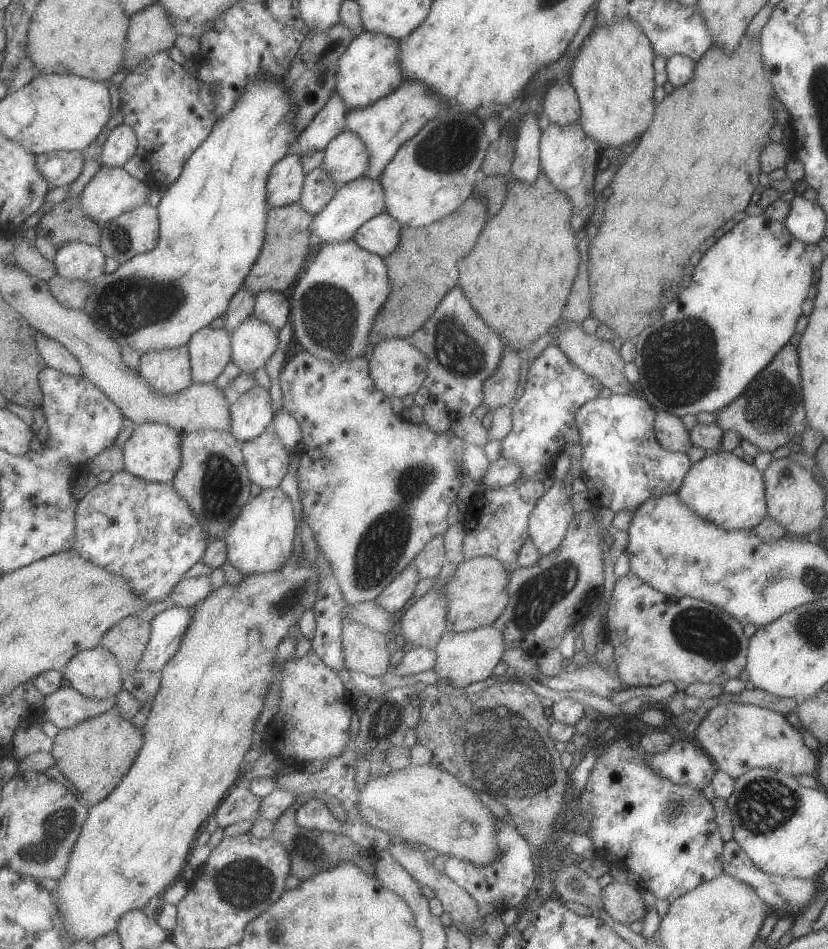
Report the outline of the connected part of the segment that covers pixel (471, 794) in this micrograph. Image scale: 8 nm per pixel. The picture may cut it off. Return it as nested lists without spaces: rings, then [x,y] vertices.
[[[410,765],[404,770],[392,770],[390,773],[369,778],[369,781],[360,788],[360,812],[362,812],[362,820],[366,820],[368,824],[372,824],[374,828],[385,830],[387,833],[392,834],[394,839],[404,840],[408,843],[426,844],[430,849],[437,851],[440,855],[450,854],[450,856],[456,856],[456,858],[462,858],[462,860],[470,860],[470,862],[476,862],[476,864],[492,864],[498,860],[498,856],[502,854],[502,847],[498,842],[498,820],[499,818],[492,812],[489,806],[486,806],[485,801],[475,788],[471,785],[467,785],[456,774],[448,772],[446,769],[439,767],[438,765]]]

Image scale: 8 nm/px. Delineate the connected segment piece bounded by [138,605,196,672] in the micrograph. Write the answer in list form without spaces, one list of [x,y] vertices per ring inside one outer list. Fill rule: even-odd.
[[[176,605],[166,609],[153,620],[153,639],[146,648],[138,671],[163,672],[170,661],[180,652],[184,638],[194,622],[196,607]]]

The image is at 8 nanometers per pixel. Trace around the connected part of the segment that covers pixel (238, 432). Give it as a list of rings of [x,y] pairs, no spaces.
[[[258,384],[246,394],[235,395],[231,404],[234,420],[234,436],[244,444],[268,432],[275,422],[272,394]]]

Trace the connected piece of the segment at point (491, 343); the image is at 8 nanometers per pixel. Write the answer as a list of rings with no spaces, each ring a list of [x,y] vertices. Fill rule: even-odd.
[[[456,288],[447,295],[426,326],[407,339],[430,358],[430,376],[425,386],[430,390],[431,398],[445,402],[461,417],[472,416],[486,400],[486,383],[501,367],[506,344],[474,310],[464,290]]]

